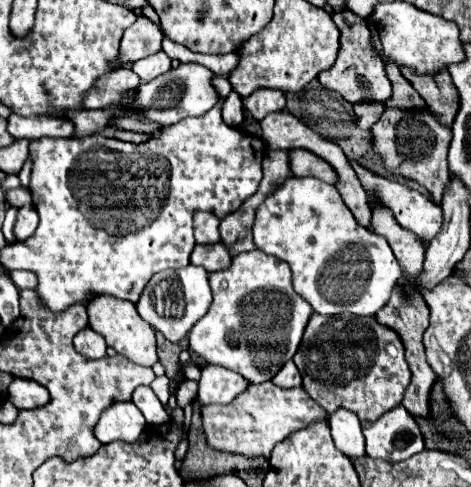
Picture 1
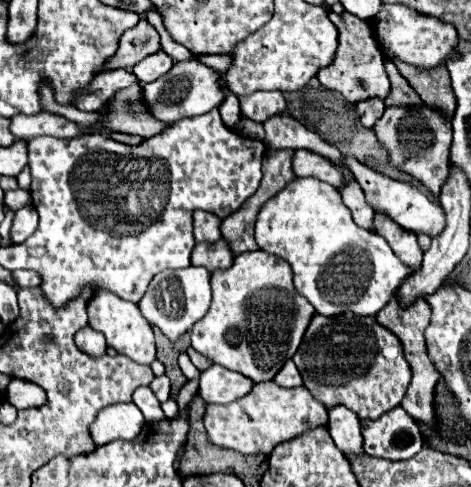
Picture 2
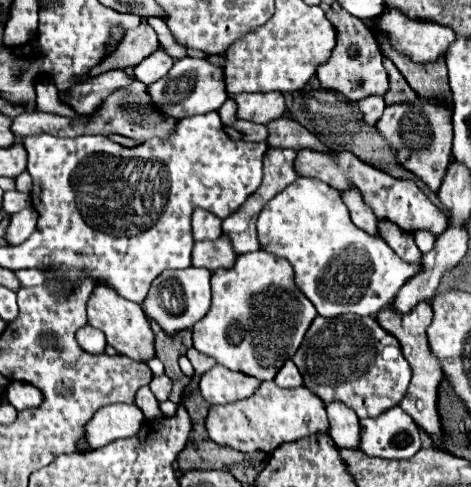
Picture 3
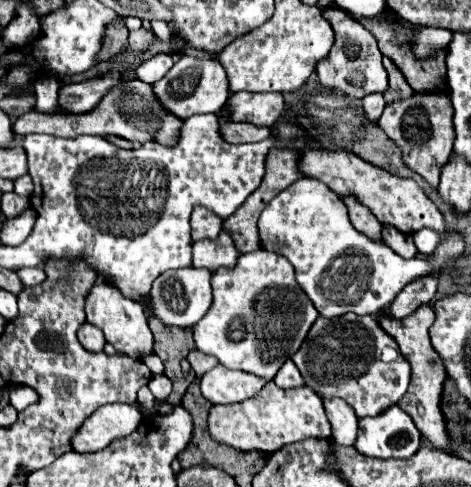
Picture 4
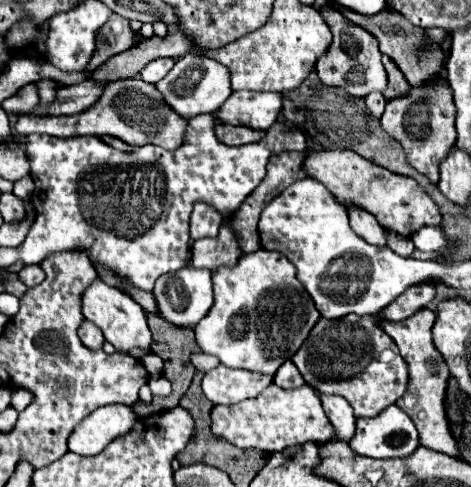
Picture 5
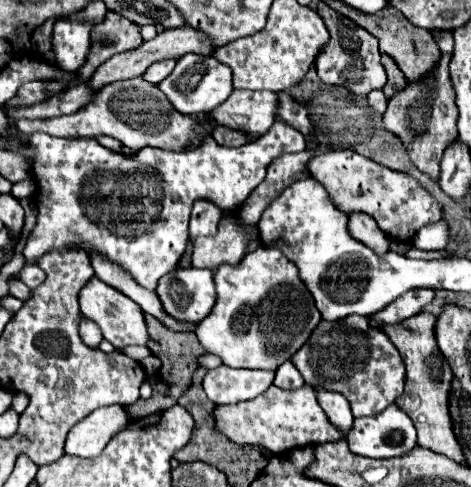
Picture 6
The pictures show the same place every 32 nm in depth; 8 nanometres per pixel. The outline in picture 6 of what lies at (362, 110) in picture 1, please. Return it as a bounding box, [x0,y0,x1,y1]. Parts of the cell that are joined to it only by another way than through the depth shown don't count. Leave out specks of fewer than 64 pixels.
[368,90,388,114]

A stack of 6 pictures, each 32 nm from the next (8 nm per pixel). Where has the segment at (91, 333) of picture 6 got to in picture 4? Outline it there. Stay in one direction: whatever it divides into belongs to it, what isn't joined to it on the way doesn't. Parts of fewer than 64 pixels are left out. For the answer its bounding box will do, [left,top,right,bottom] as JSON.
[78,322,106,352]

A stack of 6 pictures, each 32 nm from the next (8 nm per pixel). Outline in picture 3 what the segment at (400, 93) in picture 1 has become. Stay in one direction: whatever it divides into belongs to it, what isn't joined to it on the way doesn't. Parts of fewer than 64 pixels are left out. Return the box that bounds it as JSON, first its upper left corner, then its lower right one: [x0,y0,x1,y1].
[384,58,418,106]

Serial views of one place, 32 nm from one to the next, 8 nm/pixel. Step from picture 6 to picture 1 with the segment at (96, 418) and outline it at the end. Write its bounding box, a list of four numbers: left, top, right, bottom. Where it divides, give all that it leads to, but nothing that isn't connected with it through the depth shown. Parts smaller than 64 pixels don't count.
[96,402,146,444]

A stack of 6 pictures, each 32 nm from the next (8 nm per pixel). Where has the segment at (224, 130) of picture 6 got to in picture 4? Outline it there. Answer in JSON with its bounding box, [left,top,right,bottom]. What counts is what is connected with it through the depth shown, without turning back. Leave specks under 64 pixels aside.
[220,122,270,144]

